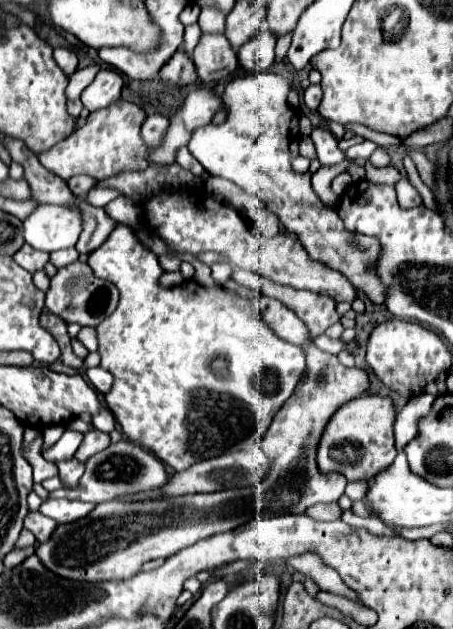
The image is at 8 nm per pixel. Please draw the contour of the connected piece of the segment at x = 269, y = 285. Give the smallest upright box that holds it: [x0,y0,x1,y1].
[262,278,340,336]

